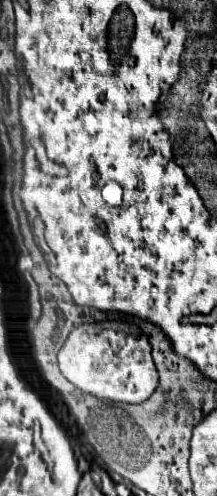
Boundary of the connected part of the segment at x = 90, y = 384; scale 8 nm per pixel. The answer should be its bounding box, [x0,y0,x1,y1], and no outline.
[58,326,158,404]

